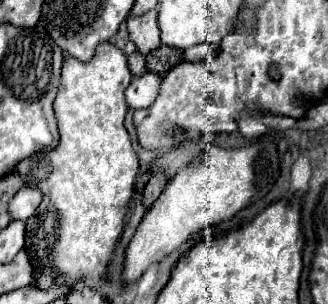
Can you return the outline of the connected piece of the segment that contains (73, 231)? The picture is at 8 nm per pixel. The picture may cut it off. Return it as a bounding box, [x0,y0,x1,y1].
[16,42,138,288]

